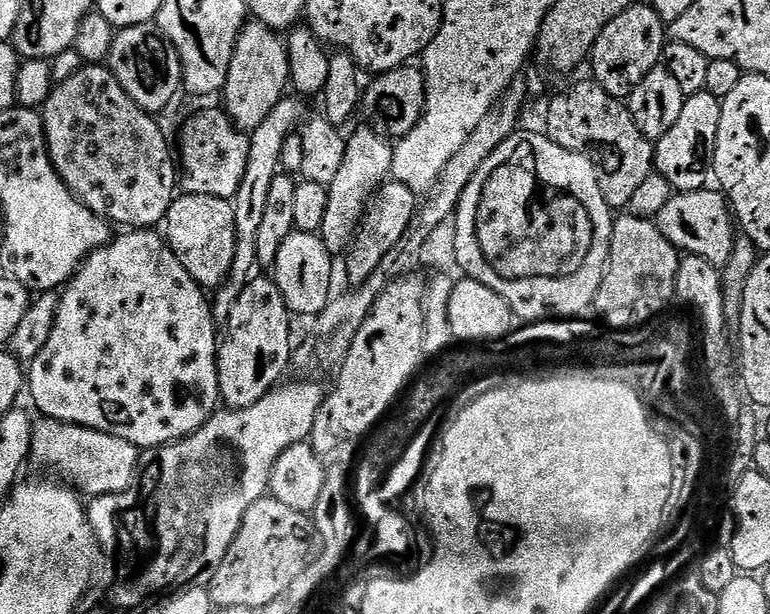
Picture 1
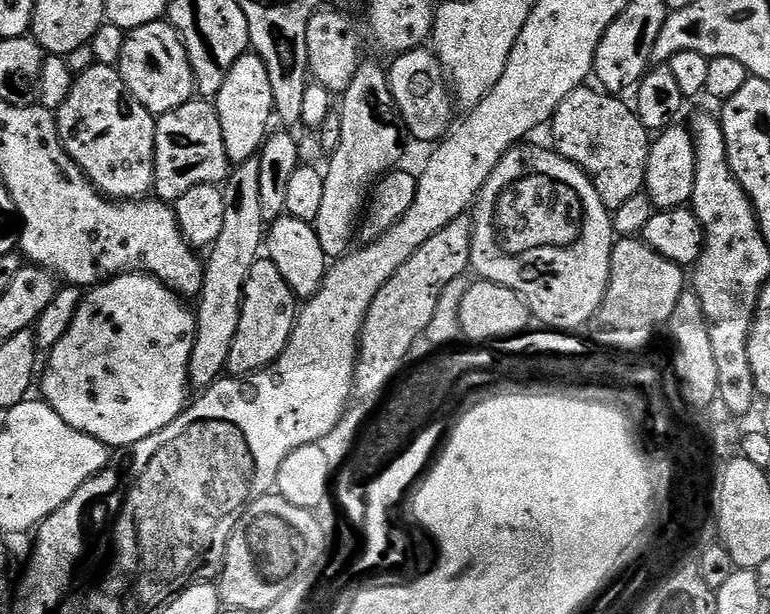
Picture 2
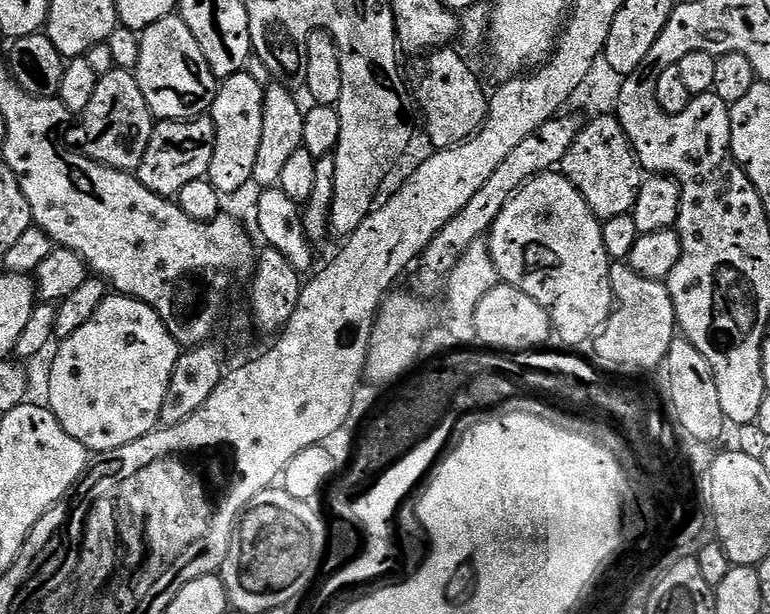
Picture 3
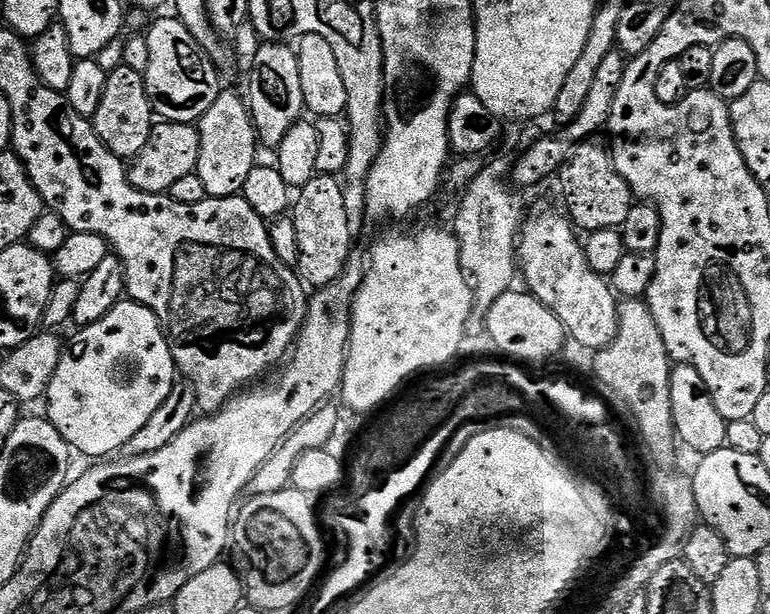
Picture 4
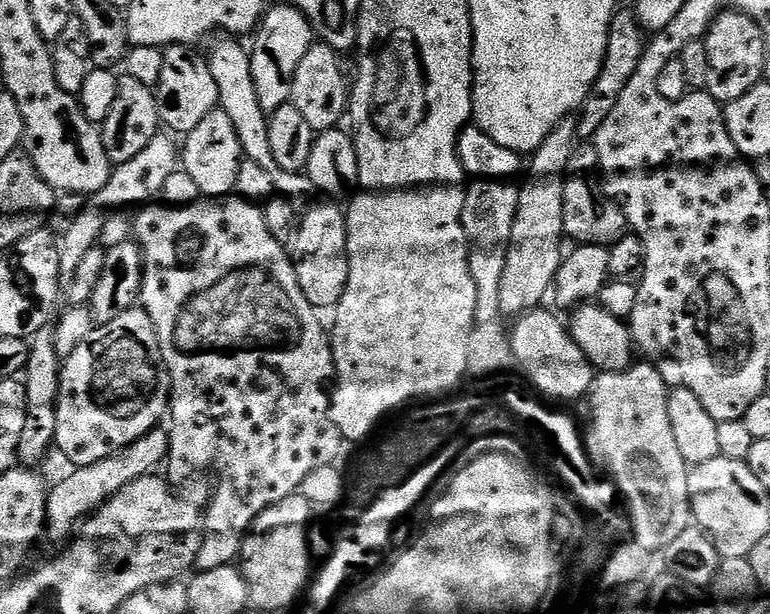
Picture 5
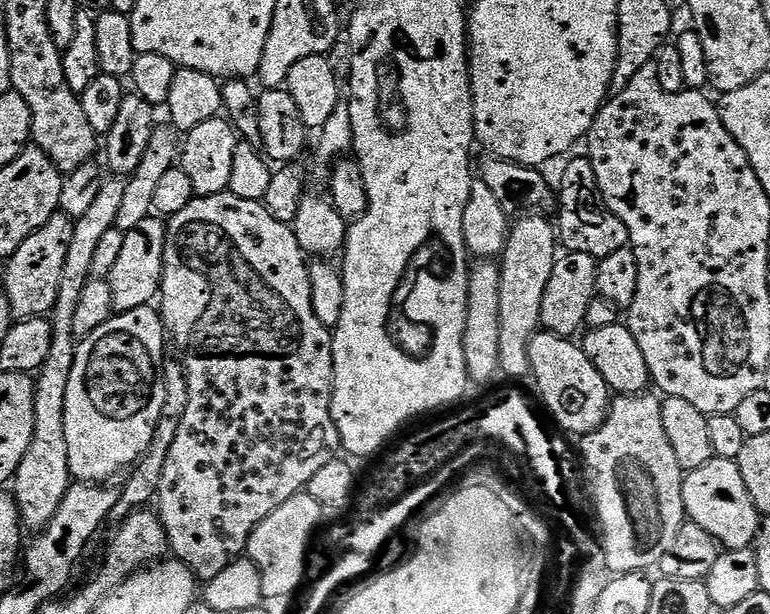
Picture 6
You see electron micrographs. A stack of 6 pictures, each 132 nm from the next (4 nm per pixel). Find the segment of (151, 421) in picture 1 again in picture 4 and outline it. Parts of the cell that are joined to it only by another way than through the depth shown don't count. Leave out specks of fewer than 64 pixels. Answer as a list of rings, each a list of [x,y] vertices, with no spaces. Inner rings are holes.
[[[121,299],[120,303],[114,306],[114,310],[110,310],[110,314],[106,314],[106,318],[102,318],[93,324],[83,325],[77,332],[80,333],[73,338],[72,345],[69,348],[67,345],[66,351],[61,355],[58,370],[54,370],[54,378],[50,382],[46,393],[46,405],[48,404],[46,418],[55,426],[58,434],[62,434],[62,438],[68,443],[69,449],[76,451],[77,448],[84,456],[96,456],[92,458],[108,458],[123,450],[126,442],[130,442],[130,438],[134,438],[134,434],[138,434],[138,430],[142,430],[142,426],[146,426],[146,422],[150,422],[154,410],[158,410],[158,406],[162,406],[162,402],[166,402],[166,398],[172,392],[172,387],[178,383],[176,363],[170,354],[170,346],[166,342],[164,332],[160,329],[158,318],[149,308],[136,303],[134,300]]]

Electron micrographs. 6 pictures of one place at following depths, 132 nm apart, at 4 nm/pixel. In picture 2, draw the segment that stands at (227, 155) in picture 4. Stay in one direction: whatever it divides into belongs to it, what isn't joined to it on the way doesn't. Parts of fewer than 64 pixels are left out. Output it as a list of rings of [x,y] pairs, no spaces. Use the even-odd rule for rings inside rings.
[[[245,54],[234,62],[230,74],[226,74],[226,82],[222,82],[222,90],[214,98],[218,122],[222,122],[222,142],[226,144],[226,154],[233,165],[259,157],[265,140],[270,135],[268,123],[274,120],[274,90],[270,90],[270,74],[266,74],[266,66],[262,58],[255,54]]]

